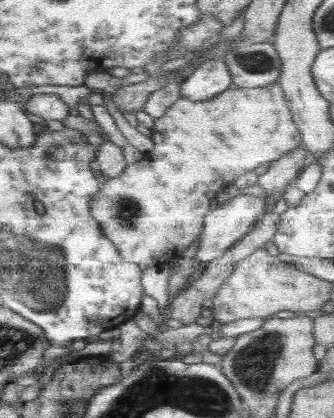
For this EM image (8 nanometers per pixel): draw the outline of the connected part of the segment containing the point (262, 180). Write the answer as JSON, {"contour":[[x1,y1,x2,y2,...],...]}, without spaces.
{"contour":[[294,147,293,150,272,161,267,171,258,176,257,184,265,190,264,196,284,190,285,182,290,178,297,178,310,160,311,156,304,147]]}

